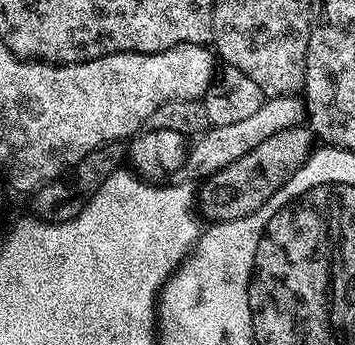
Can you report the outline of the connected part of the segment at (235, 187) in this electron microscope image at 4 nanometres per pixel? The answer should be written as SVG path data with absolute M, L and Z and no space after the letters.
M297 126L278 130L278 134L270 134L266 142L258 142L254 150L250 150L242 158L217 173L200 194L198 204L213 221L237 220L243 216L254 214L261 208L281 186L301 168L314 151L314 133L307 126Z

